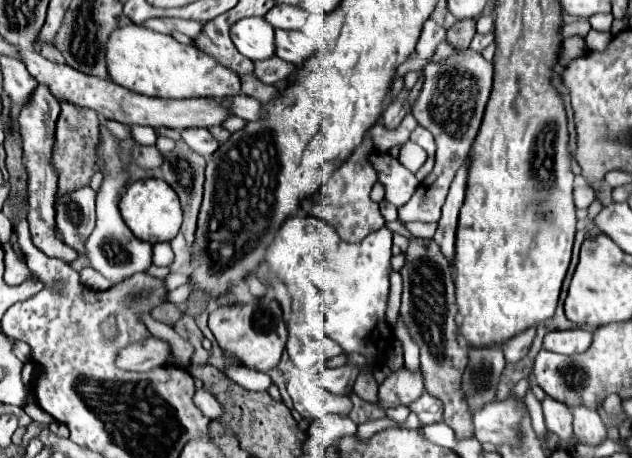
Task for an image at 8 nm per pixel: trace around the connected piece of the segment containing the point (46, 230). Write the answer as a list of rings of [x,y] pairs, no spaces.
[[[40,83],[32,91],[28,103],[22,107],[18,115],[18,125],[20,125],[22,149],[24,149],[24,169],[28,173],[28,223],[30,223],[32,241],[48,257],[56,257],[66,263],[72,263],[78,257],[78,253],[56,235],[56,223],[54,223],[54,197],[56,197],[58,173],[52,165],[52,153],[54,153],[54,143],[56,143],[58,115],[60,115],[58,99],[52,95],[48,85]]]

